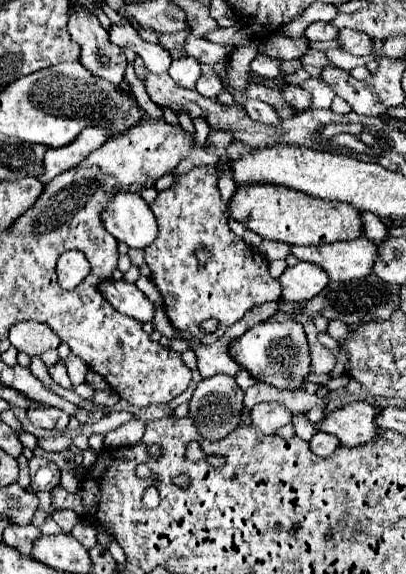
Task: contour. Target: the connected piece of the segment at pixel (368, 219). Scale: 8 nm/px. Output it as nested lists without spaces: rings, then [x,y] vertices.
[[[359,211],[359,213],[361,213],[361,223],[363,223],[363,235],[373,243],[381,243],[381,239],[389,235],[381,219],[369,211]]]

